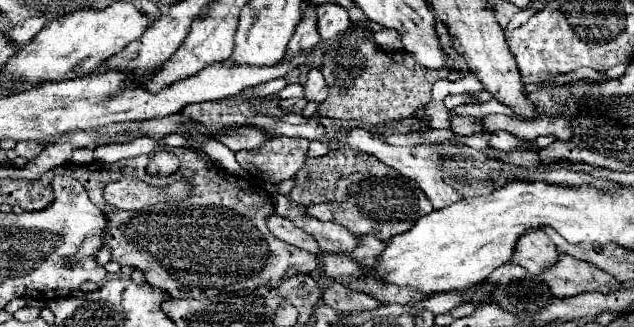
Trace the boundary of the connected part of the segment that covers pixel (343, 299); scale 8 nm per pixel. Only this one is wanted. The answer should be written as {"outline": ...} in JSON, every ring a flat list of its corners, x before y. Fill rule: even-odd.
{"outline":[[332,283,322,301,332,307,334,311,364,311,364,309,374,309,378,307,378,299,366,295,366,293,358,293,358,291,350,291,350,289,344,289,342,285,338,283]]}

